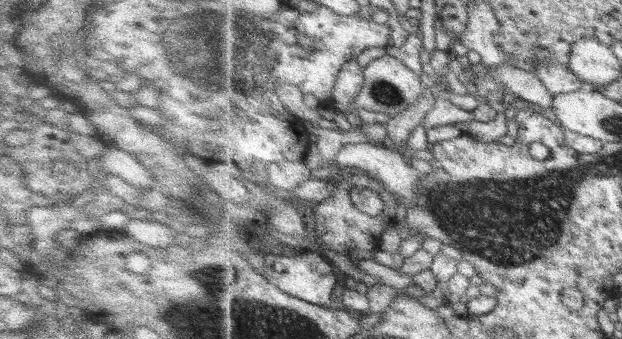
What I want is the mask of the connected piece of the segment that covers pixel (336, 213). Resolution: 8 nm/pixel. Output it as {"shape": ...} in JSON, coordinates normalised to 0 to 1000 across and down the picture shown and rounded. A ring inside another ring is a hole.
{"shape":[[[592,513],[590,519],[561,516],[543,540],[537,578],[531,578],[527,590],[516,596],[508,614],[510,714],[540,743],[556,737],[563,746],[564,732],[605,740],[609,735],[611,705],[621,690],[624,670],[635,658],[640,608],[643,608],[643,587],[635,572],[630,572],[609,528]],[[572,549],[585,549],[585,555],[596,555],[609,566],[619,599],[619,614],[611,634],[596,637],[572,611],[569,590],[566,590],[566,560]]]}

